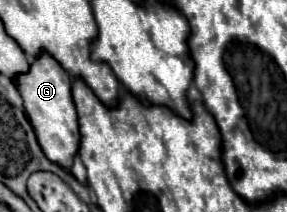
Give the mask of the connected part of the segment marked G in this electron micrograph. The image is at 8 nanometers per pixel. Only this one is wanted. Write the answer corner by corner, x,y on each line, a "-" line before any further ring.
41,55
39,59
31,61
31,67
25,75
17,77
17,89
23,97
27,115
31,119
31,125
37,133
37,141
53,163
57,163
63,169
71,169
75,155
79,153
79,117
73,103
73,79
67,71
61,69
61,65
51,59
49,55

